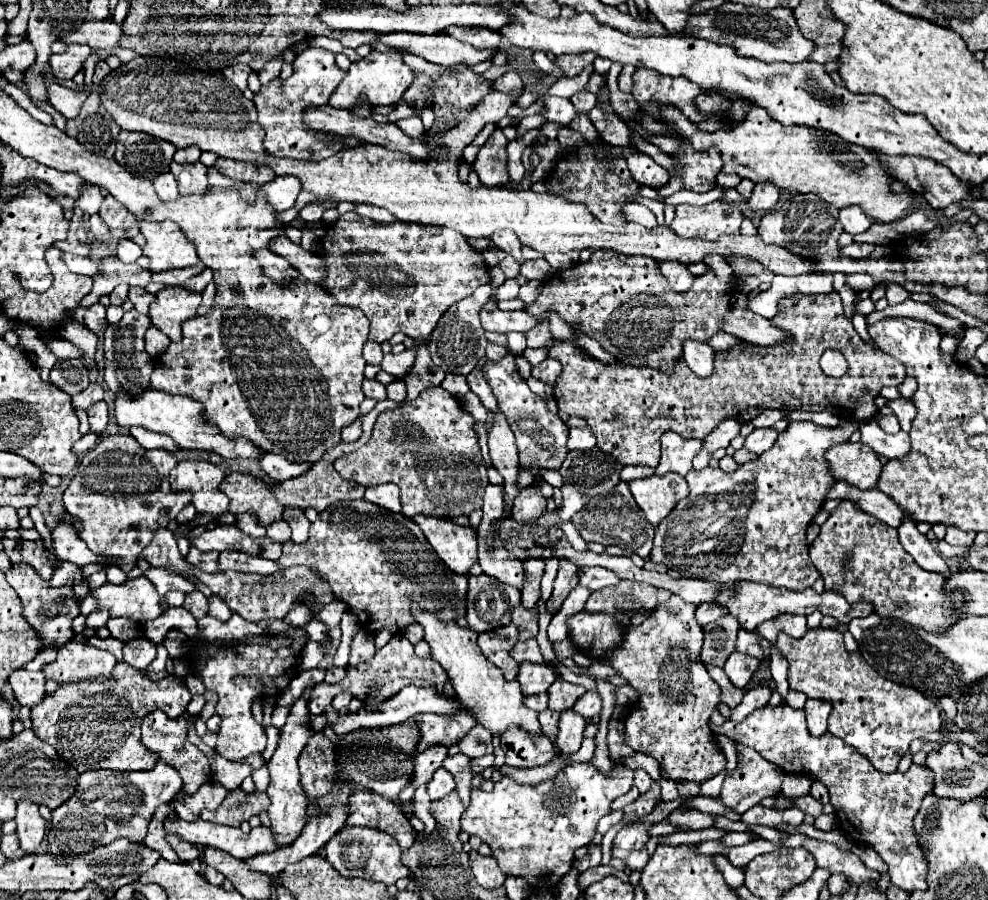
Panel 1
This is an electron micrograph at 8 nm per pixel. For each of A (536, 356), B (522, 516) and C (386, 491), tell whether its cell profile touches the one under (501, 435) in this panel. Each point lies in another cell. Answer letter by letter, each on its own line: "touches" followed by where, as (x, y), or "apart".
A: apart
B: touches (515, 497)
C: apart

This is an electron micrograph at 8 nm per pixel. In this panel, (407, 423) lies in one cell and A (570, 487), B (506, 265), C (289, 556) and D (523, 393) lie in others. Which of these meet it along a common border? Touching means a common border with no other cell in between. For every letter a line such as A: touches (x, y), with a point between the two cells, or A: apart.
A: apart
B: apart
C: touches (406, 516)
D: apart

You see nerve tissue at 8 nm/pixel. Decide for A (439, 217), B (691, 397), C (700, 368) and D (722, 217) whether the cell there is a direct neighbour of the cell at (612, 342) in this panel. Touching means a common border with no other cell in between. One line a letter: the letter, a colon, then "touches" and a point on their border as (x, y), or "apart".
A: touches (627, 254)
B: touches (649, 366)
C: touches (692, 339)
D: apart

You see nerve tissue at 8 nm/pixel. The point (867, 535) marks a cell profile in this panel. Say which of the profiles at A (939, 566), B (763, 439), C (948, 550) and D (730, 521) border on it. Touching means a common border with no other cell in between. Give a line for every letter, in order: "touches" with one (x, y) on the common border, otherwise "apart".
A: touches (914, 559)
B: apart
C: apart
D: touches (811, 561)

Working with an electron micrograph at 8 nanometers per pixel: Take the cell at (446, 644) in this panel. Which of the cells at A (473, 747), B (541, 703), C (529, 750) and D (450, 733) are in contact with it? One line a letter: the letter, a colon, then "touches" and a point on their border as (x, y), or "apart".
A: touches (485, 728)
B: touches (528, 706)
C: touches (522, 729)
D: touches (472, 715)

